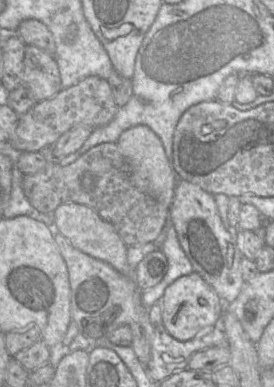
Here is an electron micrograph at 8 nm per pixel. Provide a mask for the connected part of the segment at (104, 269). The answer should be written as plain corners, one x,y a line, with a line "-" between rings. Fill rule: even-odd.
57,231
54,232
54,240
67,265
71,291
72,320
61,343
69,346
79,332
88,339
98,339
109,331
128,325
132,331
131,348
140,363
146,366
151,359
154,326
150,322
148,309
142,304
141,289
137,286
135,279
122,275
108,263
73,247
-
113,307
120,309
116,317
113,317
111,313
114,311

